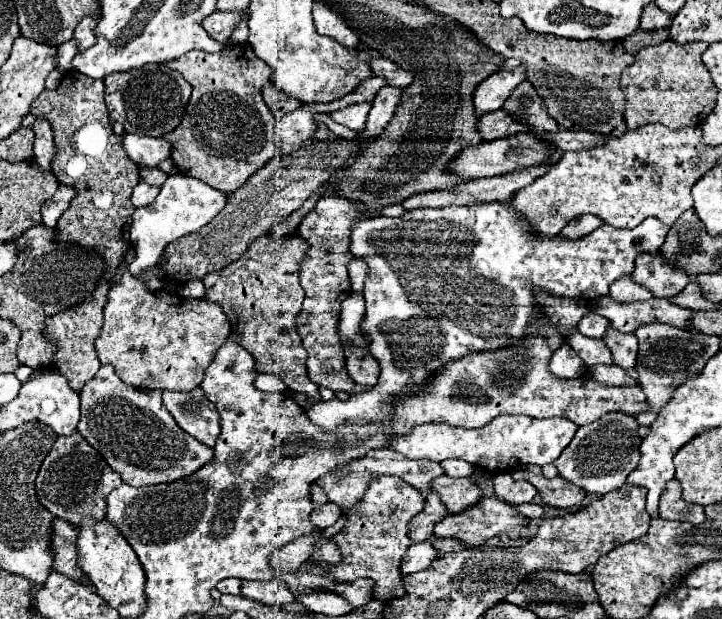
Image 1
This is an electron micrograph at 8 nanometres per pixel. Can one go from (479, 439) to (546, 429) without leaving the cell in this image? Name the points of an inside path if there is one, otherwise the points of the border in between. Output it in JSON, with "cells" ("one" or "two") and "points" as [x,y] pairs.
{"cells":"one","points":[[482,444]]}

